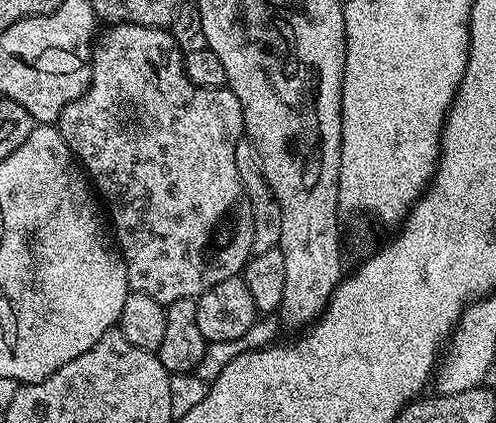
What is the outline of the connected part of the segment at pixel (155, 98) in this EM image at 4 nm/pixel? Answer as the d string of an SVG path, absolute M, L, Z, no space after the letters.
M128 21L111 23L106 28L104 33L102 30L98 34L91 51L91 82L87 85L83 96L69 103L61 111L57 122L59 134L71 148L76 162L82 166L86 176L93 182L94 192L105 202L106 212L107 209L111 212L109 225L127 268L128 286L136 293L149 295L149 299L157 299L164 307L172 305L177 299L186 297L197 299L217 283L230 277L239 277L253 256L253 231L255 230L253 211L237 171L237 143L245 133L241 103L237 95L233 95L233 91L226 87L211 88L192 85L183 69L185 53L179 48L173 33L166 28L154 29L144 25L134 25Z

